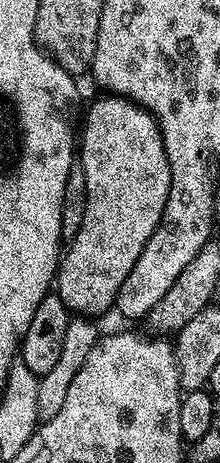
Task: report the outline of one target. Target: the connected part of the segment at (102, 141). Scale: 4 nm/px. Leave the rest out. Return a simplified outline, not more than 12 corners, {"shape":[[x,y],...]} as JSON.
{"shape":[[100,94],[78,136],[84,217],[54,288],[116,303],[166,210],[141,104]]}

